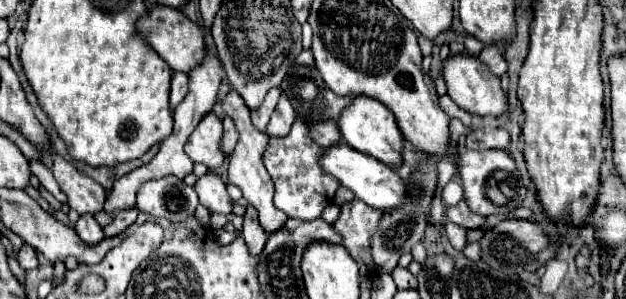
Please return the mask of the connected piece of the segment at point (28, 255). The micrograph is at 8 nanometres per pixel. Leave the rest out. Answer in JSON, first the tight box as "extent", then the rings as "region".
{"extent":[17,243,37,269],"region":[[[23,243],[23,247],[19,249],[19,255],[17,255],[17,261],[23,269],[35,269],[37,267],[37,253],[31,245]]]}

